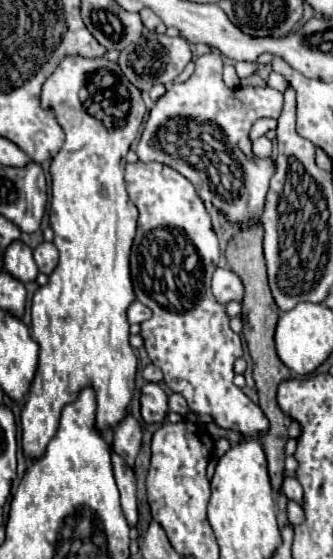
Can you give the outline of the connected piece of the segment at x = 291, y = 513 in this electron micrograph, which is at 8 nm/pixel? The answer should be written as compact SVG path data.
M294 501L288 503L288 519L290 519L292 525L300 525L300 523L304 521L304 511L302 511L302 507L300 507L298 503L294 503Z

